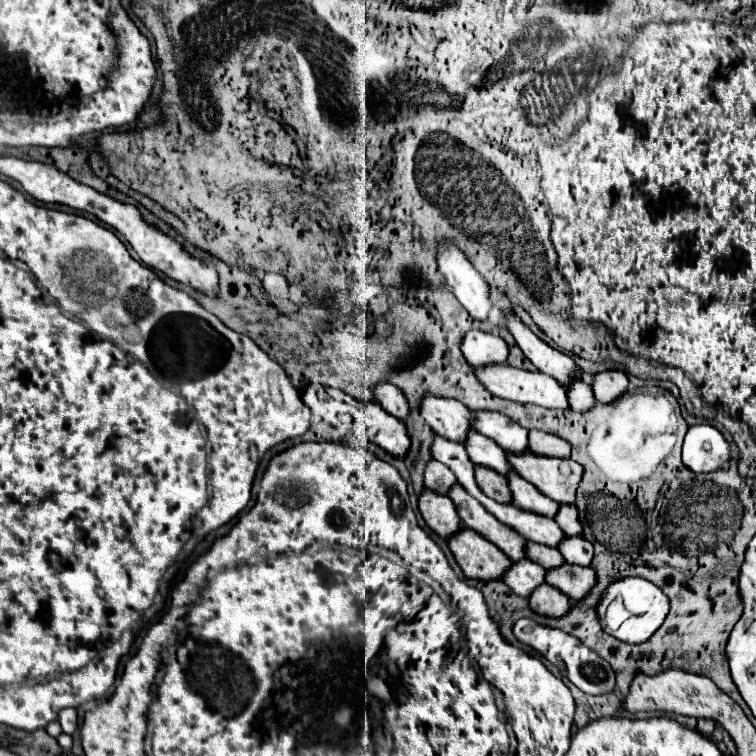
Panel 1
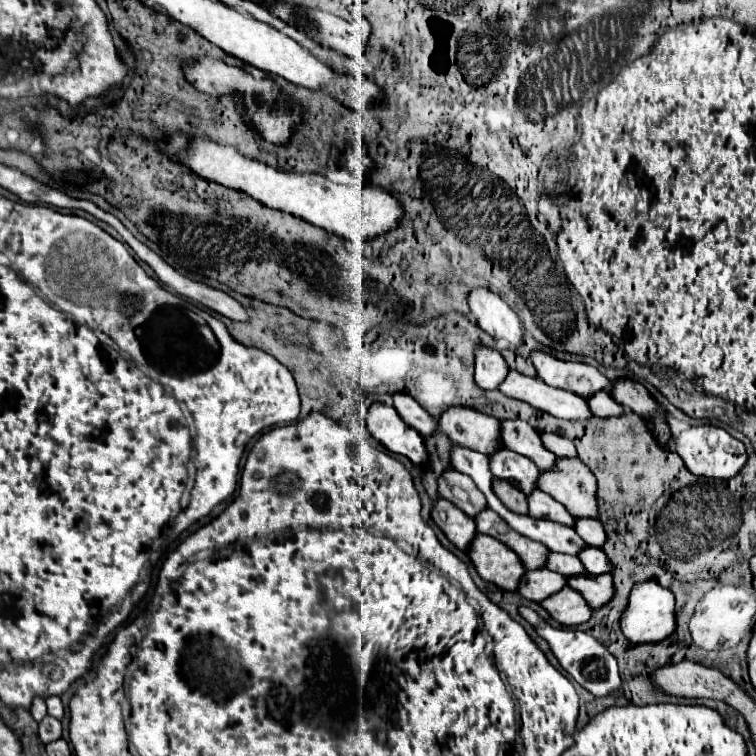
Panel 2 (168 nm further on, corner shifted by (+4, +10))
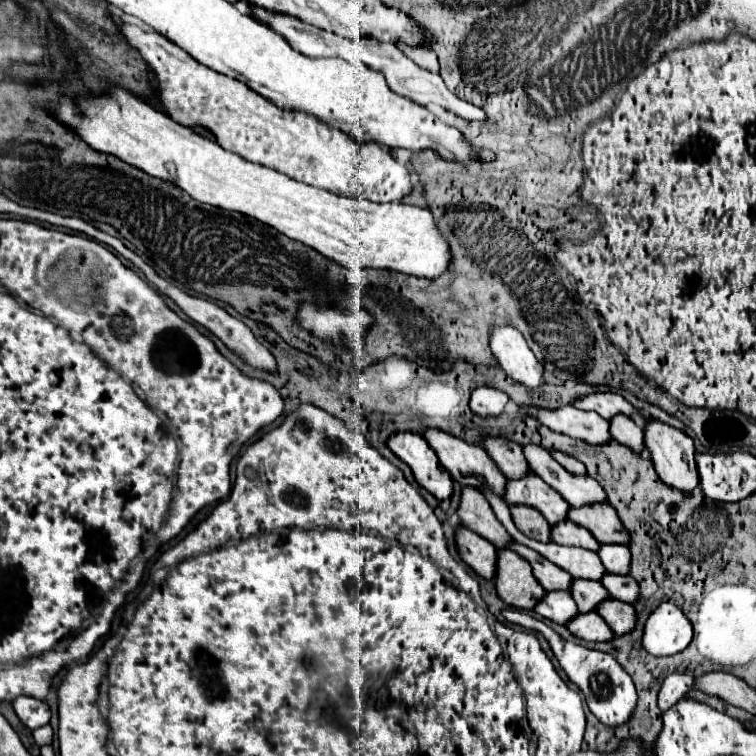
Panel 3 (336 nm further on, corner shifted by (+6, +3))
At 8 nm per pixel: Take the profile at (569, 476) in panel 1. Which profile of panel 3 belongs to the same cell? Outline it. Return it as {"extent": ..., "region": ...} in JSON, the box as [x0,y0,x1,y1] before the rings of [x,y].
{"extent":[569,503,629,545],"region":[[[609,503],[585,505],[581,509],[571,509],[569,519],[593,533],[593,537],[603,545],[629,545],[627,531],[619,521],[619,515]]]}

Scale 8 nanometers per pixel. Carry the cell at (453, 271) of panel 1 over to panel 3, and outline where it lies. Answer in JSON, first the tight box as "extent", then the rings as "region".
{"extent":[491,325,545,389],"region":[[[511,325],[491,329],[491,351],[495,353],[501,369],[513,381],[525,385],[527,389],[539,389],[545,383],[541,367],[525,339],[519,335],[521,333]]]}

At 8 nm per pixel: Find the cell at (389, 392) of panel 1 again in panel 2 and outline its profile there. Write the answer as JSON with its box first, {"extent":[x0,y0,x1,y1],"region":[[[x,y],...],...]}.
{"extent":[393,394,439,436],"region":[[[393,394],[393,408],[411,428],[415,428],[423,436],[429,436],[439,430],[437,422],[427,414],[427,410],[419,402],[415,402],[415,398],[409,398],[409,394]]]}

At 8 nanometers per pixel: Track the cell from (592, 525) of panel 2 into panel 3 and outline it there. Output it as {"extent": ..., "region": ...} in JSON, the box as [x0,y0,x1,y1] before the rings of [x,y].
{"extent":[599,545,631,575],"region":[[[601,545],[599,557],[609,573],[629,575],[631,567],[631,551],[625,545]]]}

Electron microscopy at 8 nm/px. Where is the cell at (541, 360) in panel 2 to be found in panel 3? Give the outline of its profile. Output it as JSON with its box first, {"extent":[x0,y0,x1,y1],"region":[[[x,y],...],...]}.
{"extent":[573,393,641,419],"region":[[[593,393],[587,397],[579,397],[573,401],[573,405],[577,405],[577,409],[585,409],[585,411],[595,411],[599,413],[603,419],[611,419],[619,413],[627,415],[627,417],[639,417],[641,413],[629,403],[625,401],[619,393]]]}

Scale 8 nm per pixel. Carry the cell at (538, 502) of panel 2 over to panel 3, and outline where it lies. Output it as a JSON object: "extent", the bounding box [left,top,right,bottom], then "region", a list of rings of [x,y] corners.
{"extent":[553,521,599,551],"region":[[[561,521],[553,527],[553,541],[567,547],[583,547],[589,551],[599,551],[599,541],[585,529],[575,525],[573,521]]]}

